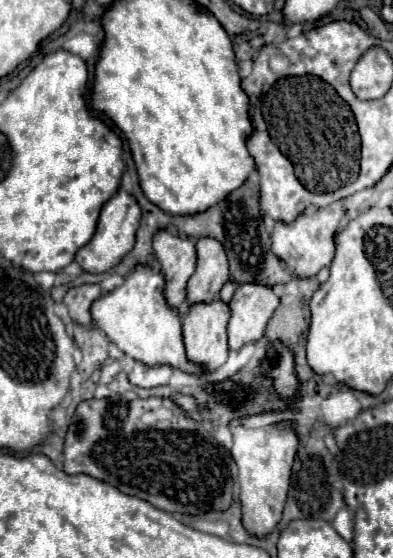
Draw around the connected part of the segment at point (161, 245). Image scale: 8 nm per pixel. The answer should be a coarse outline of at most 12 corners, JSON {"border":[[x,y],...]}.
{"border":[[160,228],[152,240],[166,278],[164,296],[182,308],[196,270],[186,236]]}

